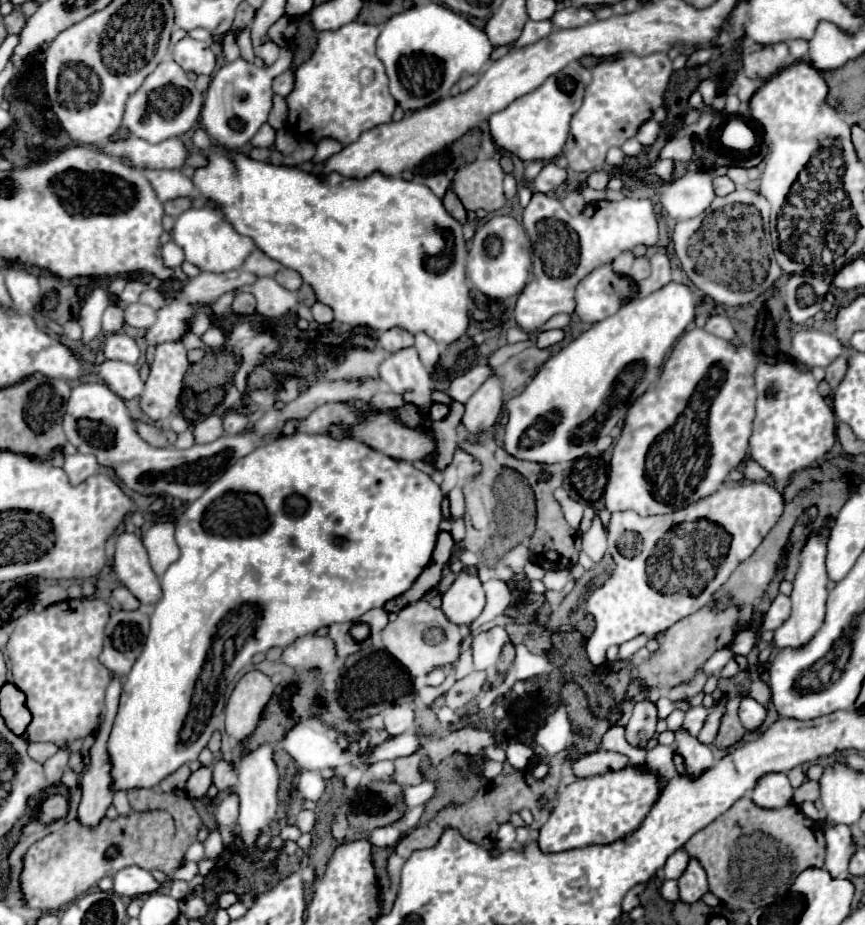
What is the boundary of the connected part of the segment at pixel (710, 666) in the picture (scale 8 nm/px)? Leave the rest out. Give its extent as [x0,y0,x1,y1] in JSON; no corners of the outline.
[701,649,733,675]

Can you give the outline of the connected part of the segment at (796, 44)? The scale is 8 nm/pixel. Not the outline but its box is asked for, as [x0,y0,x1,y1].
[787,39,809,61]

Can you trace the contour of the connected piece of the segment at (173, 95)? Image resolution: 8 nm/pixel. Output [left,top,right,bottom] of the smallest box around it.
[123,61,203,143]

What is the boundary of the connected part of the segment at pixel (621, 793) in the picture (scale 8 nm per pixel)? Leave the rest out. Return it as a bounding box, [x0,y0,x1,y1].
[537,767,659,853]

